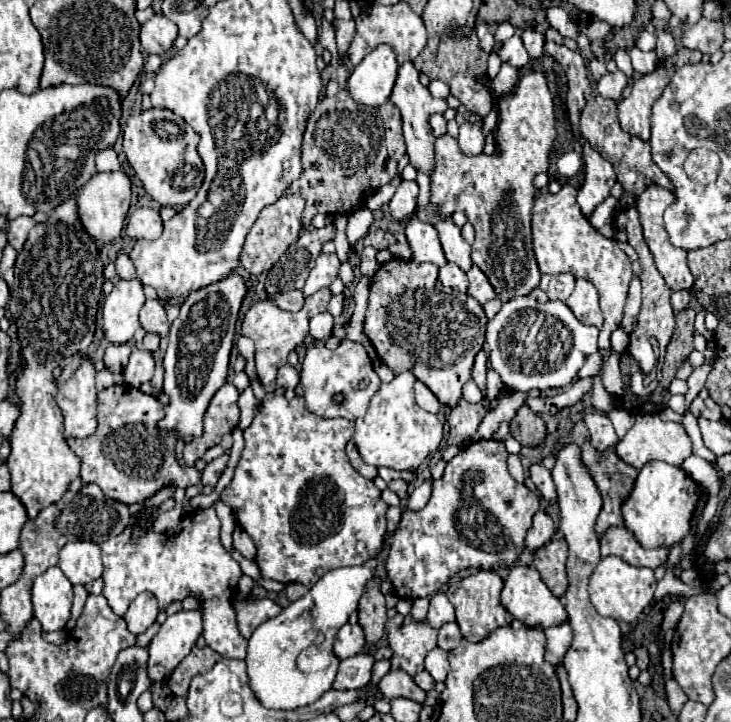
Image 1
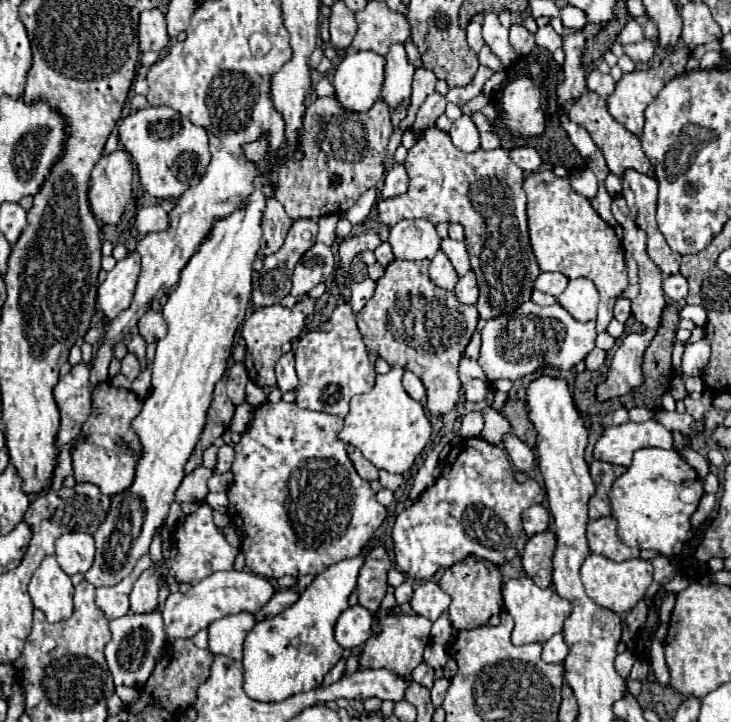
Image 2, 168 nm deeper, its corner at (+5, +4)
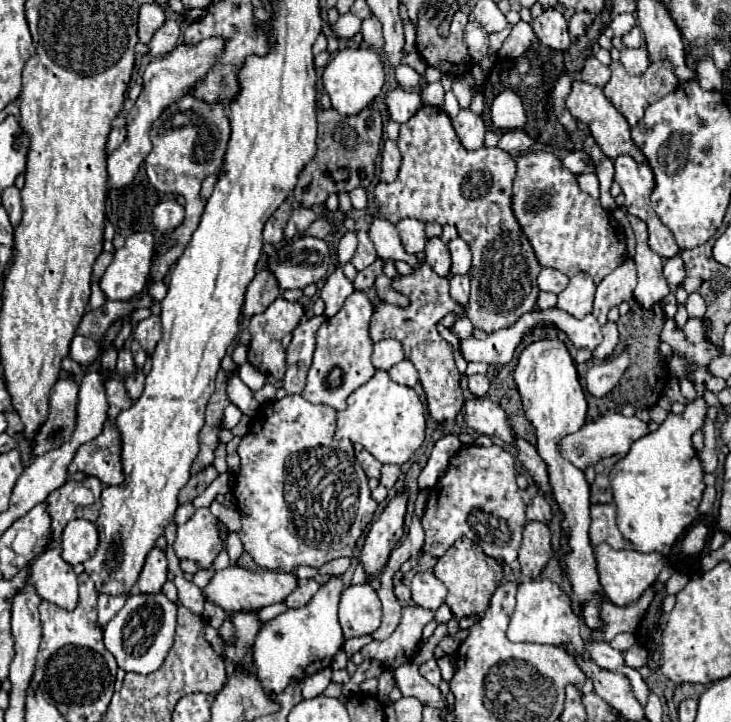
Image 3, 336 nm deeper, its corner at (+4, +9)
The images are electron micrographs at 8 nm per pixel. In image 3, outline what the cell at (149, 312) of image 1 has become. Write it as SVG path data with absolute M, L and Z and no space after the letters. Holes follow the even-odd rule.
M150 316L142 322L138 322L136 330L134 330L134 338L142 344L142 348L148 352L148 356L154 352L156 344L162 338L162 330L160 330L160 318L158 316Z

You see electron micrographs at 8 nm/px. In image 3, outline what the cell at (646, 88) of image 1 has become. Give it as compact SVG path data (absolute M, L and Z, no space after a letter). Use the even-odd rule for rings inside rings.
M612 62L610 70L612 70L612 76L610 76L610 82L606 82L606 86L604 86L604 96L616 106L618 112L624 114L624 118L628 120L630 126L636 126L636 122L644 116L646 106L654 104L656 100L660 100L662 96L666 96L678 88L678 80L672 72L670 62L652 62L648 66L648 70L640 76L630 76L620 62Z

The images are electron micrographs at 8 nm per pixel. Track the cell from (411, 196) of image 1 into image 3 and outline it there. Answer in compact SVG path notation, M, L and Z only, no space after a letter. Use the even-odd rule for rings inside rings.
M386 140L384 142L384 150L382 150L382 164L380 164L380 180L382 182L394 182L398 176L402 164L402 156L398 152L398 146L394 140Z

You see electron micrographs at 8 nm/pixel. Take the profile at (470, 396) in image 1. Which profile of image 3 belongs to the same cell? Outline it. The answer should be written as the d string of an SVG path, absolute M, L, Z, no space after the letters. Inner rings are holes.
M474 374L468 378L468 388L474 396L484 396L488 392L488 386L490 386L490 380L486 374Z

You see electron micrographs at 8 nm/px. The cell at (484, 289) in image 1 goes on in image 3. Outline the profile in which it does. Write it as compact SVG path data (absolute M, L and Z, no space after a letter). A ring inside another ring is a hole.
M450 276L450 296L460 304L466 306L468 296L470 296L470 278L464 276Z

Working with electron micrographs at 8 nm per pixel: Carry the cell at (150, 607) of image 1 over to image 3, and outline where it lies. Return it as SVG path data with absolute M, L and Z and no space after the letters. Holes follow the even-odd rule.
M152 548L150 554L146 556L146 564L136 586L142 594L156 594L162 590L162 584L166 582L166 574L168 574L168 562L164 550Z

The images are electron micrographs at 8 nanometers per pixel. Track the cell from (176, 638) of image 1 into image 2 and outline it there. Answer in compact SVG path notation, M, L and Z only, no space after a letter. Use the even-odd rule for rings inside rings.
M235 569L213 573L201 583L193 585L187 593L173 593L167 597L163 609L167 643L173 643L173 639L191 639L197 631L205 629L211 621L221 619L225 615L233 615L241 611L255 613L273 597L273 593L275 593L273 585L261 575L249 571L235 571Z

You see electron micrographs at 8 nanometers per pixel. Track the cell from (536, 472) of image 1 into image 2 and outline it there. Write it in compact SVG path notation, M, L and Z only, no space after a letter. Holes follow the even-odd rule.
M507 435L503 439L503 443L505 443L505 449L507 449L509 457L513 459L513 465L517 467L517 471L527 473L527 471L533 469L535 455L533 455L533 451L521 439L517 439L515 435Z

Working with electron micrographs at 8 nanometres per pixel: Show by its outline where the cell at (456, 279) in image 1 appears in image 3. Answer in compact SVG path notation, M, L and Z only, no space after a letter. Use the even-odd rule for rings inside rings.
M428 238L424 248L424 258L438 276L450 274L450 250L440 238Z

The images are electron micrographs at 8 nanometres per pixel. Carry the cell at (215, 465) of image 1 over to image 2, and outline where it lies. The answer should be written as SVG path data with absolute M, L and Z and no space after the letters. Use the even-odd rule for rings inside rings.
M223 445L219 447L219 453L217 453L217 465L213 469L213 473L225 473L231 469L231 463L233 463L233 447L229 445Z

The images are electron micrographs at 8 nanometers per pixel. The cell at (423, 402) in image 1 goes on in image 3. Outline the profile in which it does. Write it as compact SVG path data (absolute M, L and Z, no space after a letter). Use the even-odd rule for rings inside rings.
M402 360L402 362L398 362L398 366L392 366L388 370L388 376L396 384L404 384L404 386L410 386L410 388L414 388L416 382L418 382L418 372L416 372L416 368L412 366L410 360Z

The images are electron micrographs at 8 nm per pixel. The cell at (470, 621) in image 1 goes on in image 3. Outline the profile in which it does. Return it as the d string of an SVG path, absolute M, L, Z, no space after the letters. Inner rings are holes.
M460 538L456 540L444 556L438 558L436 566L434 566L434 576L448 588L448 596L446 596L446 604L450 606L452 614L460 620L472 614L484 614L490 598L494 594L494 590L498 588L498 584L502 582L502 566L500 562L496 562L494 558L486 556L484 550L472 542L470 538Z

